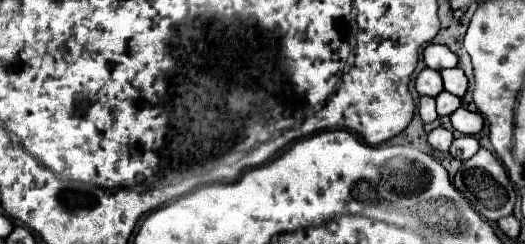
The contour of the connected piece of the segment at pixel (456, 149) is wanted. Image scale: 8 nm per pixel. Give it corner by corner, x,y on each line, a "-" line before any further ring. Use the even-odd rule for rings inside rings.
457,136
451,144
451,156
459,158
459,160
469,160
477,150
479,150
479,142
475,136

